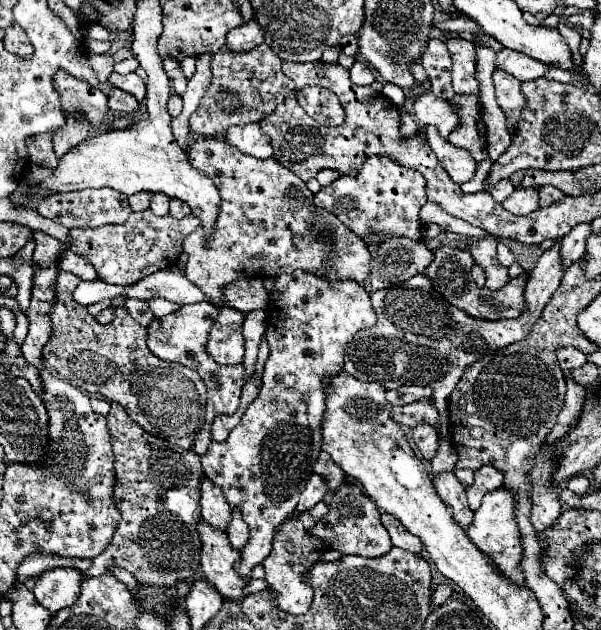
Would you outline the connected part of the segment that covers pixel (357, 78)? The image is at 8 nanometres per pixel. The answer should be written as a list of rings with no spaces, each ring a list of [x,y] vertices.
[[[357,61],[357,63],[349,69],[349,73],[351,73],[351,81],[353,81],[355,85],[371,85],[371,83],[375,81],[373,71],[371,71],[365,63],[361,63],[361,61]]]

